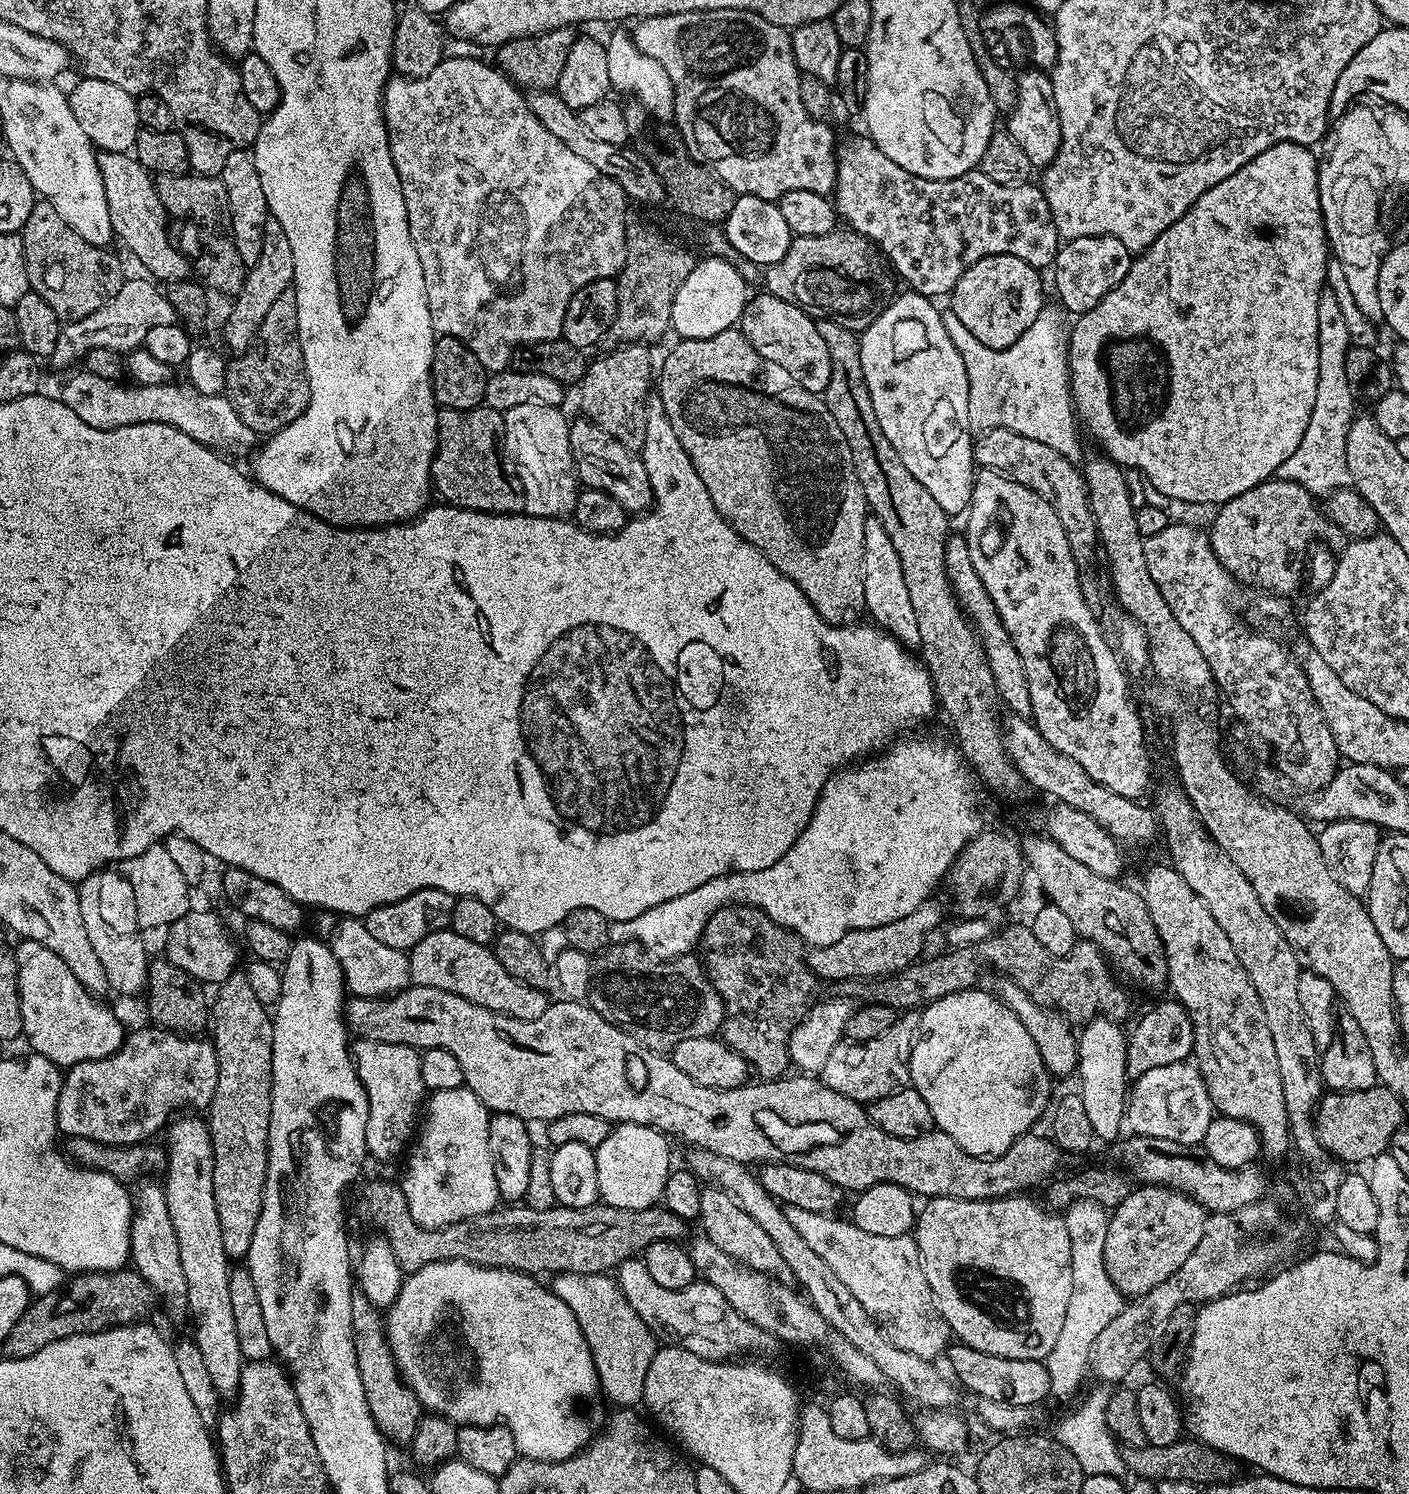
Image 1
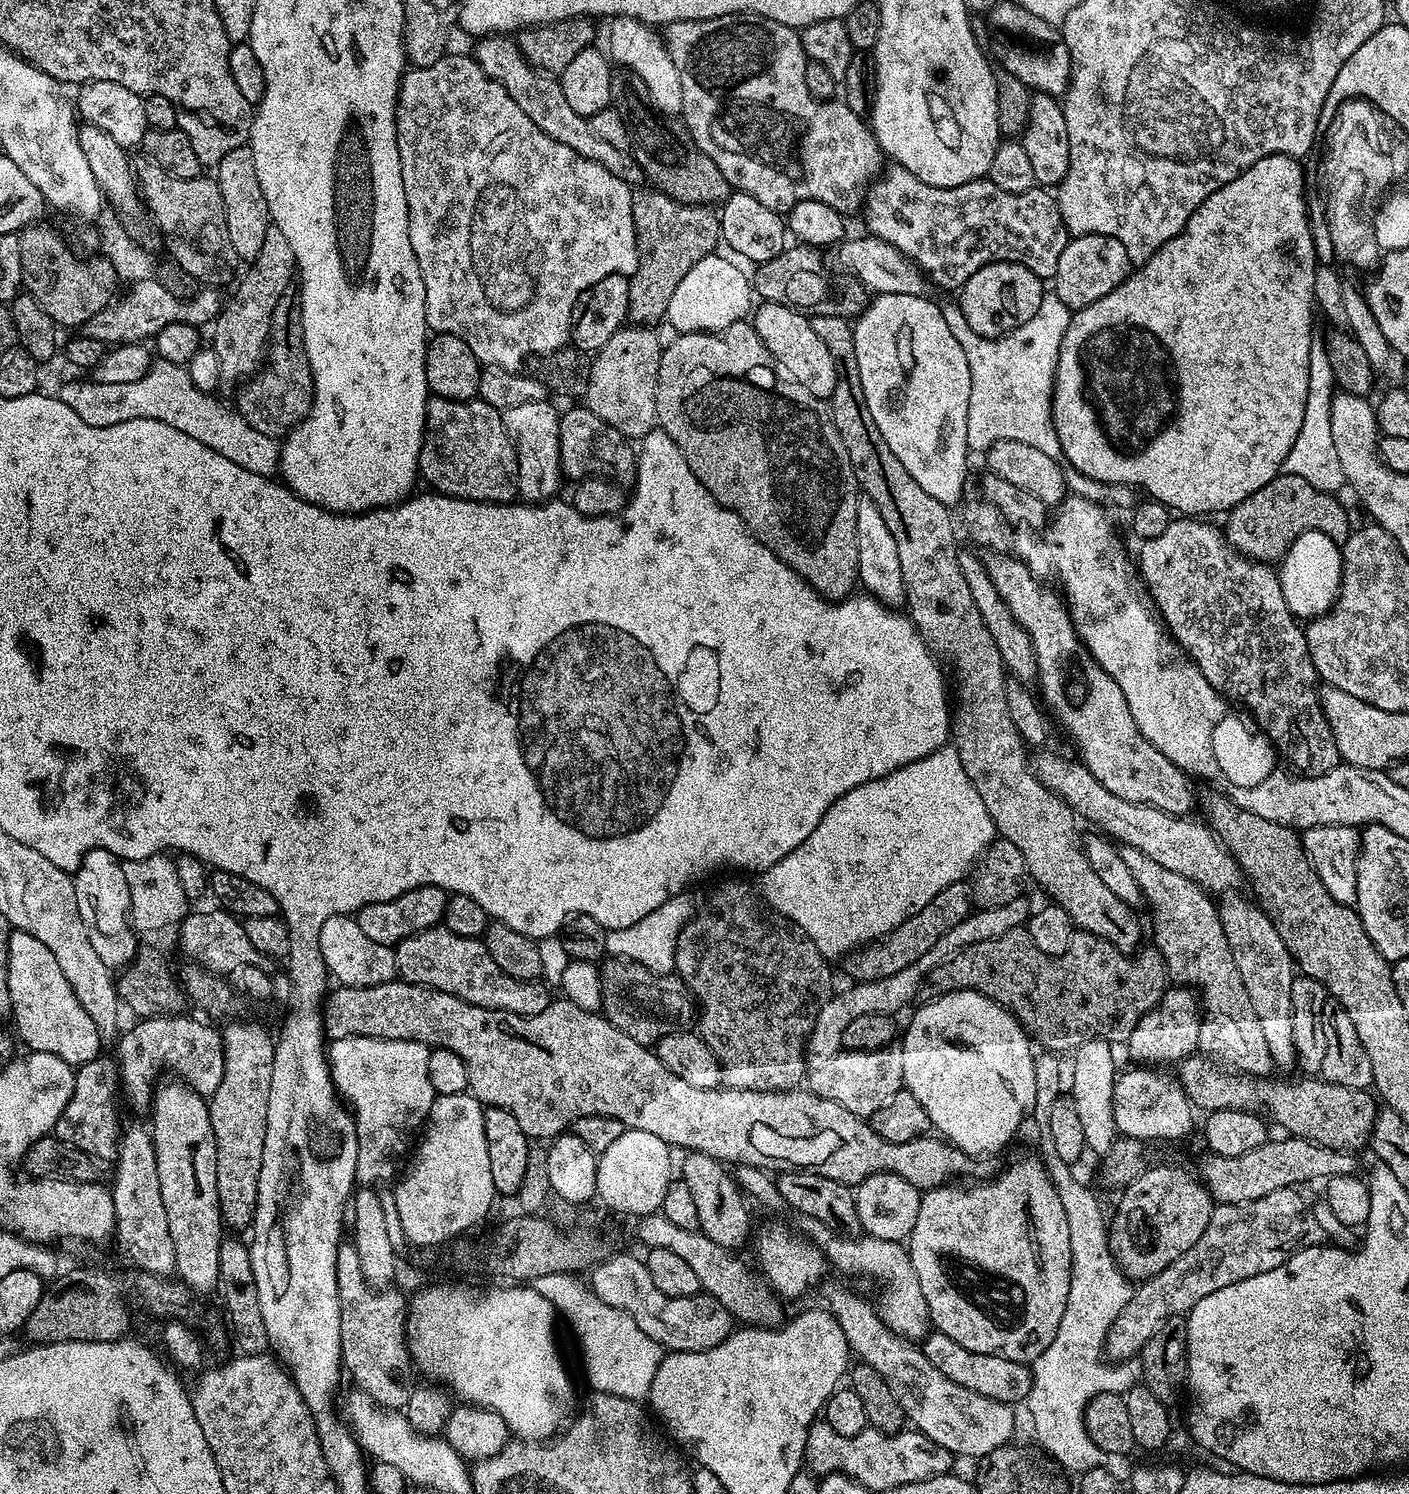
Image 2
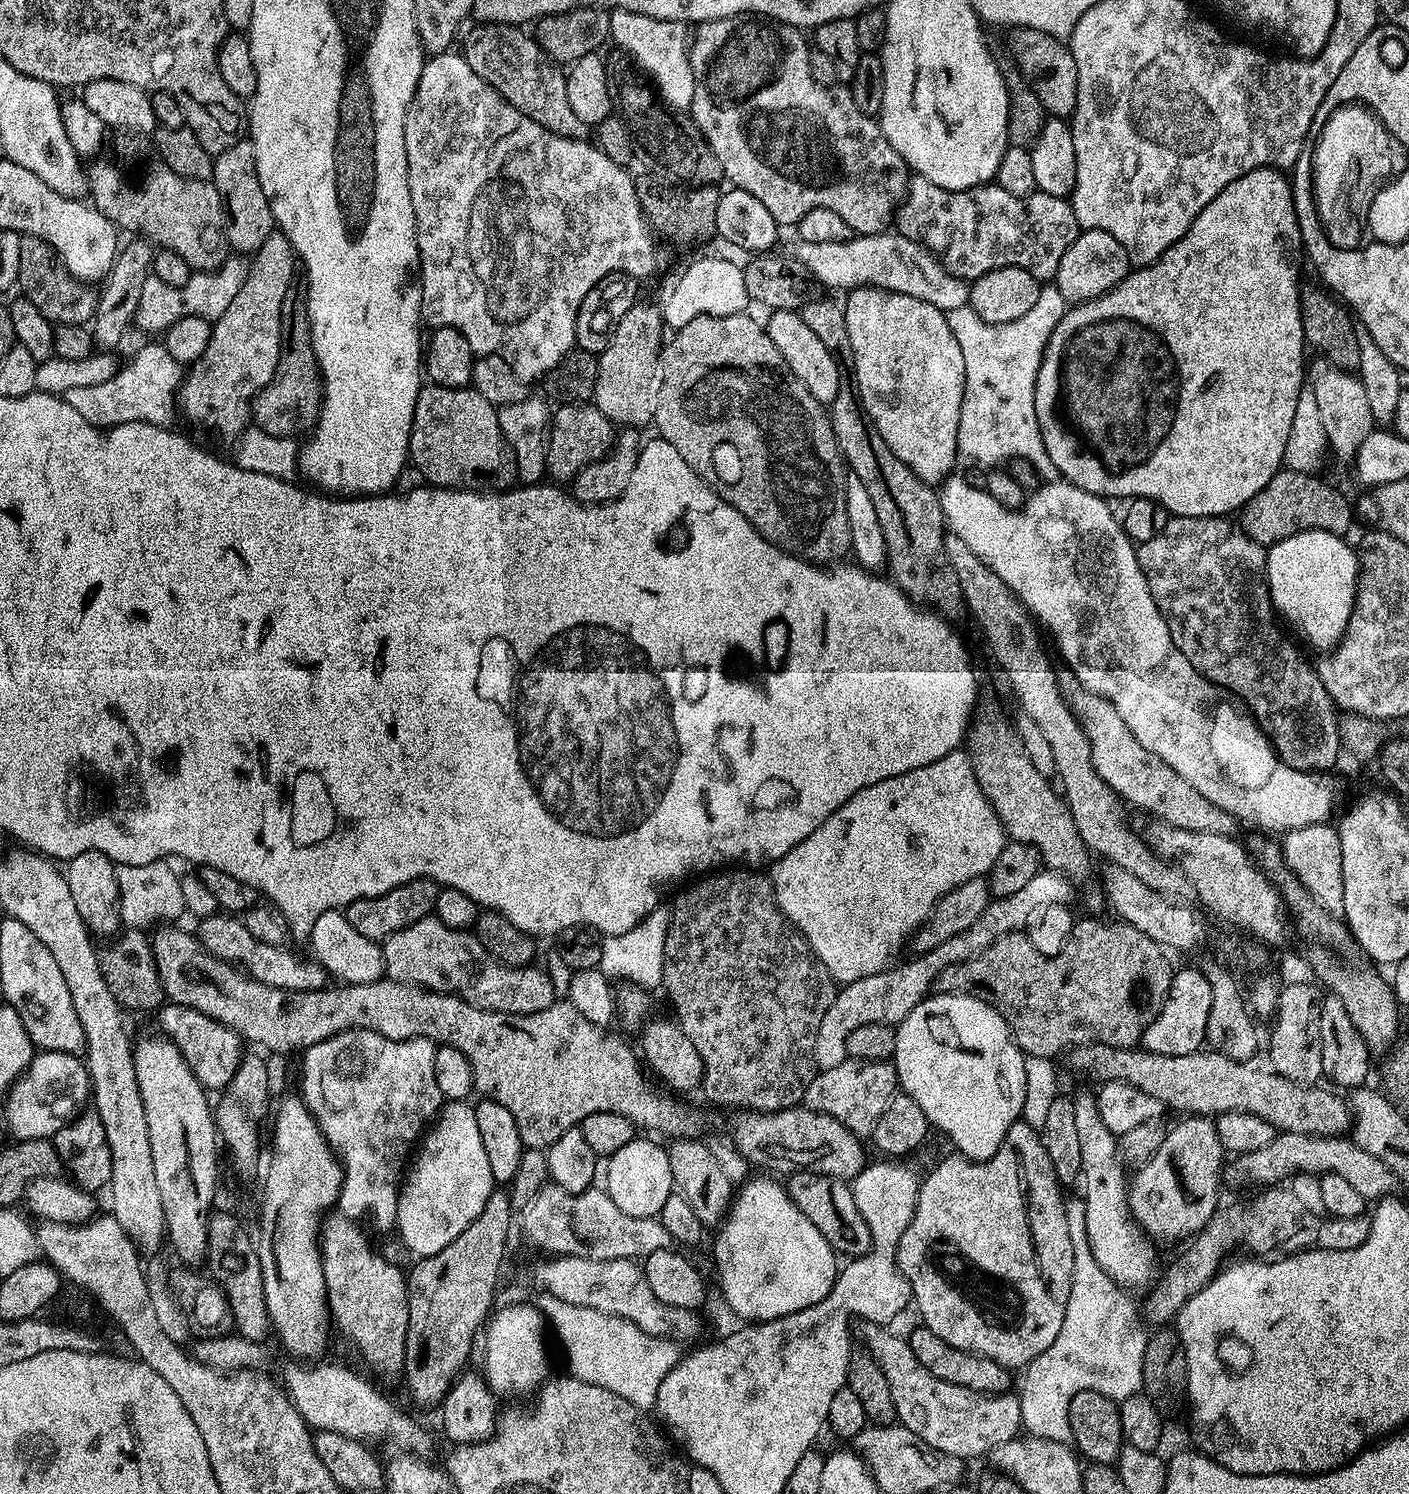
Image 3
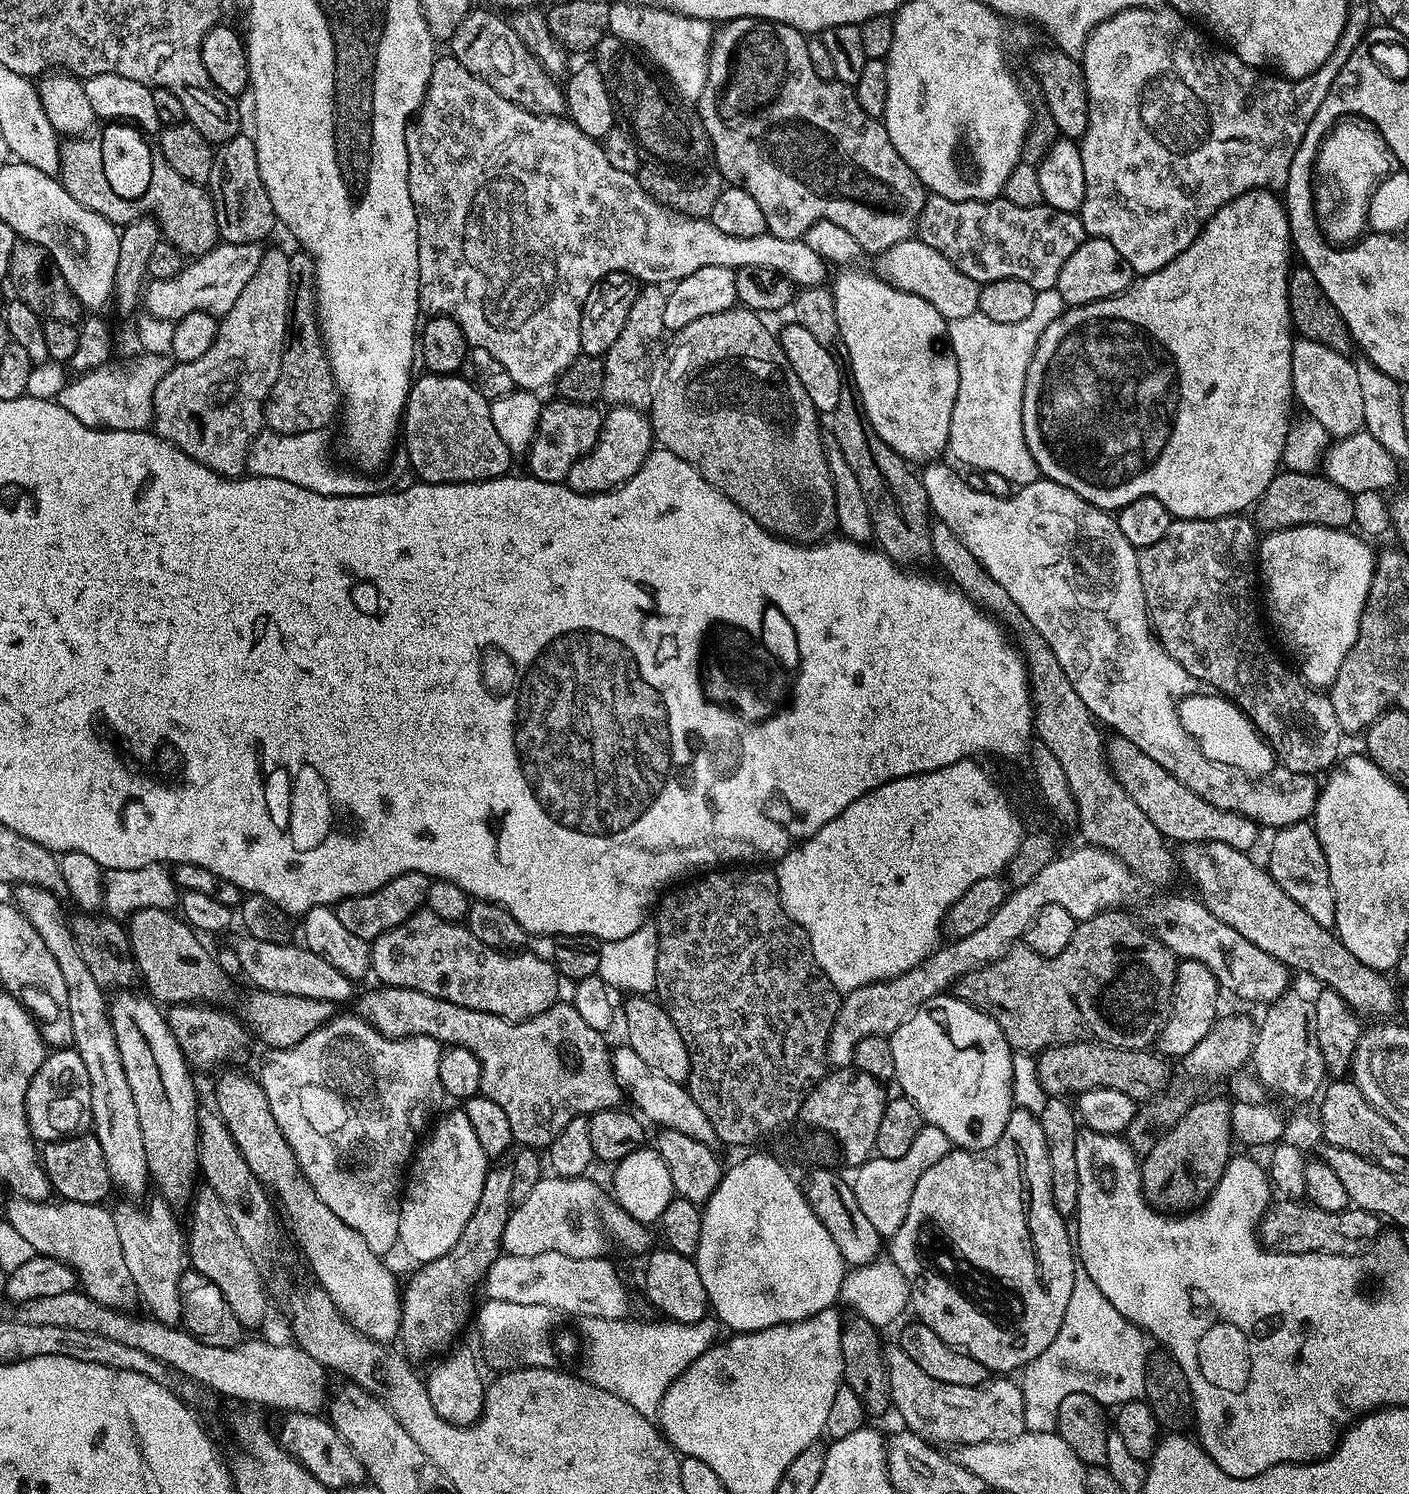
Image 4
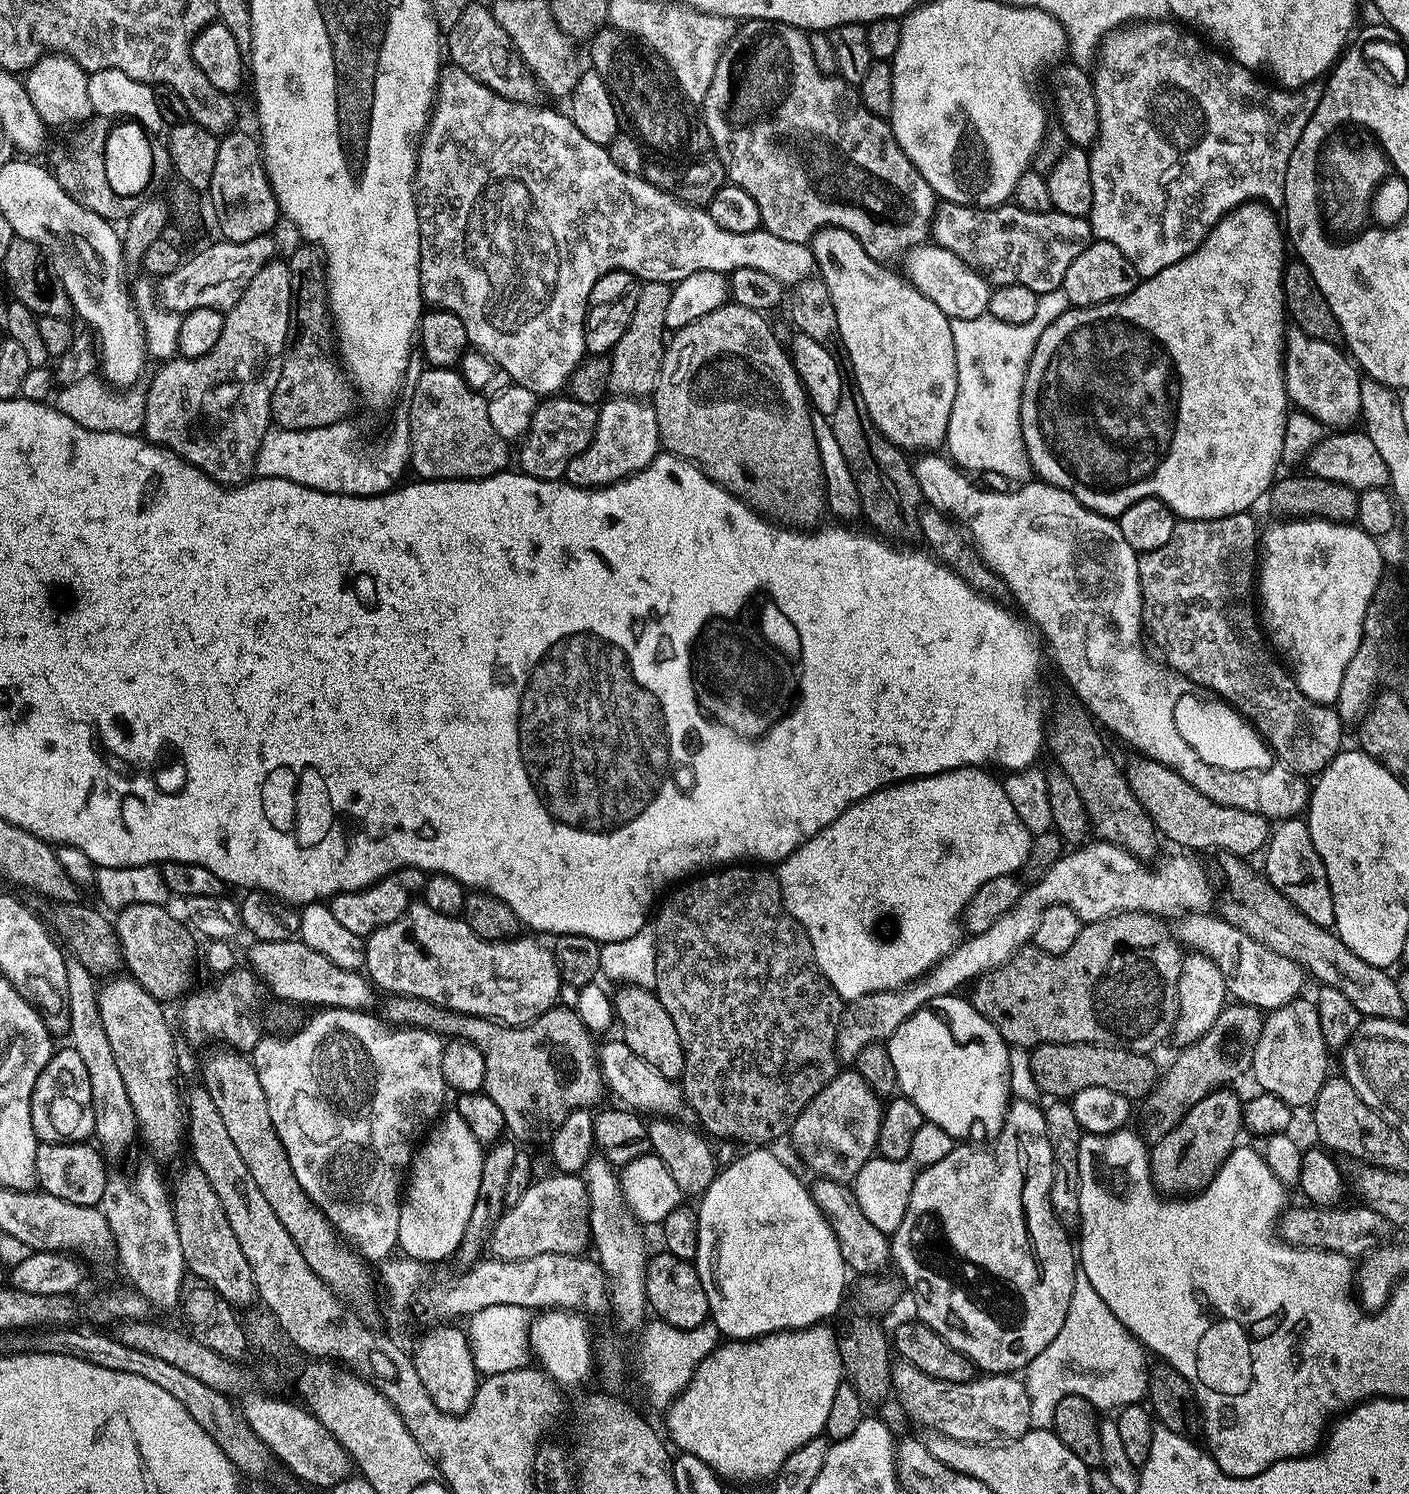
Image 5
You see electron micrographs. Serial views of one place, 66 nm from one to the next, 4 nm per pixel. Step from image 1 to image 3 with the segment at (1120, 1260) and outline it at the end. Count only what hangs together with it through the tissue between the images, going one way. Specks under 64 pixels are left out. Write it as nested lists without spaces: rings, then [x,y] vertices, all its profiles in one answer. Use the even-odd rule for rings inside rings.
[[[1195,1114],[1180,1118],[1173,1128],[1165,1131],[1158,1154],[1154,1154],[1146,1166],[1135,1169],[1131,1177],[1128,1208],[1132,1211],[1132,1219],[1156,1242],[1187,1241],[1195,1237],[1218,1211],[1225,1163],[1226,1153],[1220,1145],[1215,1119]]]

